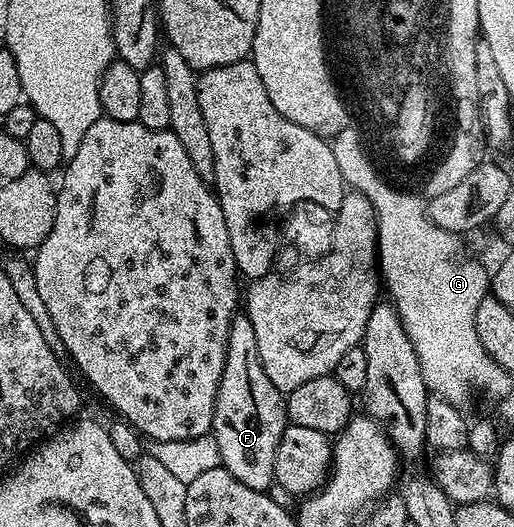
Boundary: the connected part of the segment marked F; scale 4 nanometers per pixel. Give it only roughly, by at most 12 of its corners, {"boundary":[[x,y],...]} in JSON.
{"boundary":[[246,313],[231,319],[211,434],[221,465],[270,491],[288,425]]}

